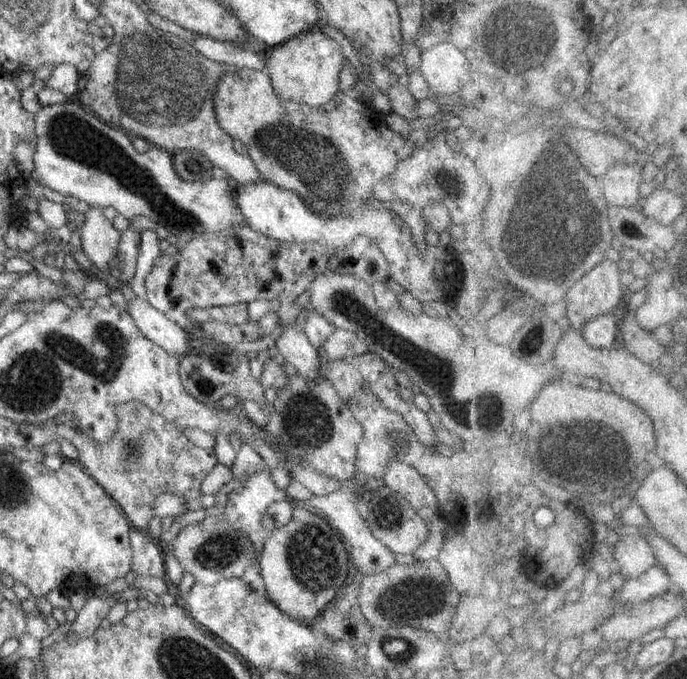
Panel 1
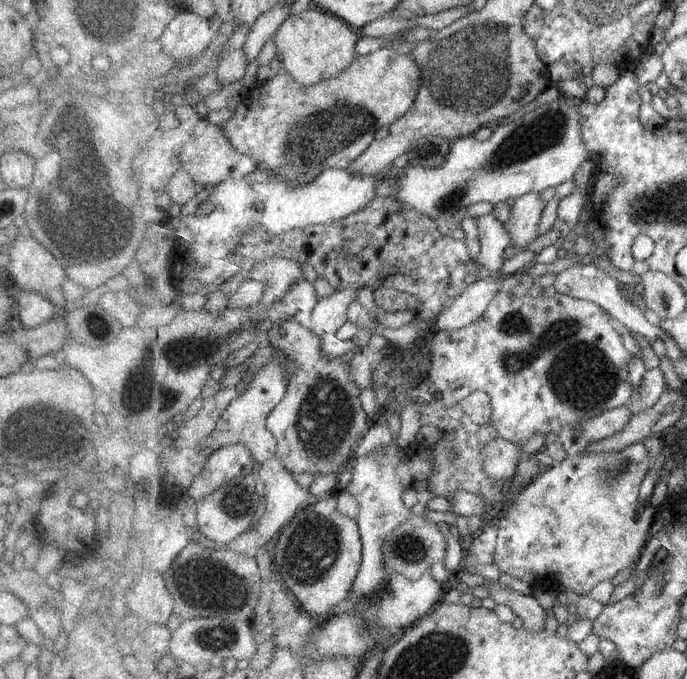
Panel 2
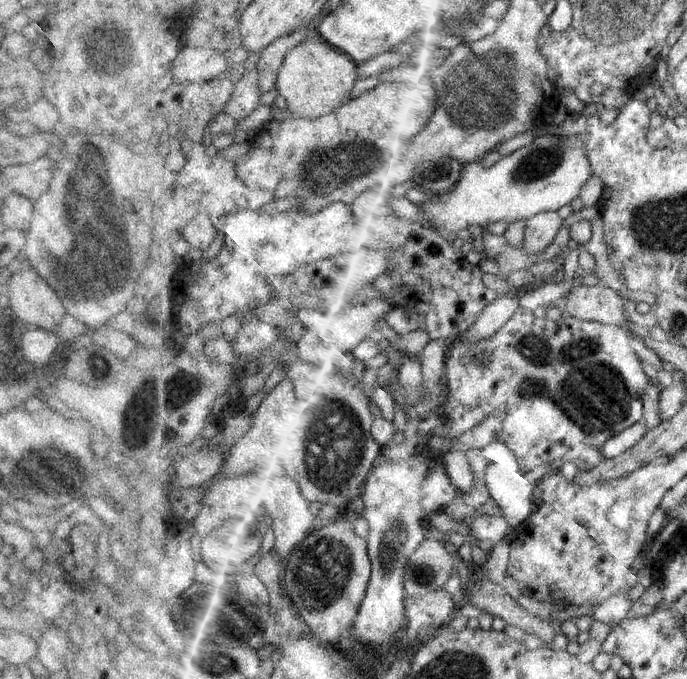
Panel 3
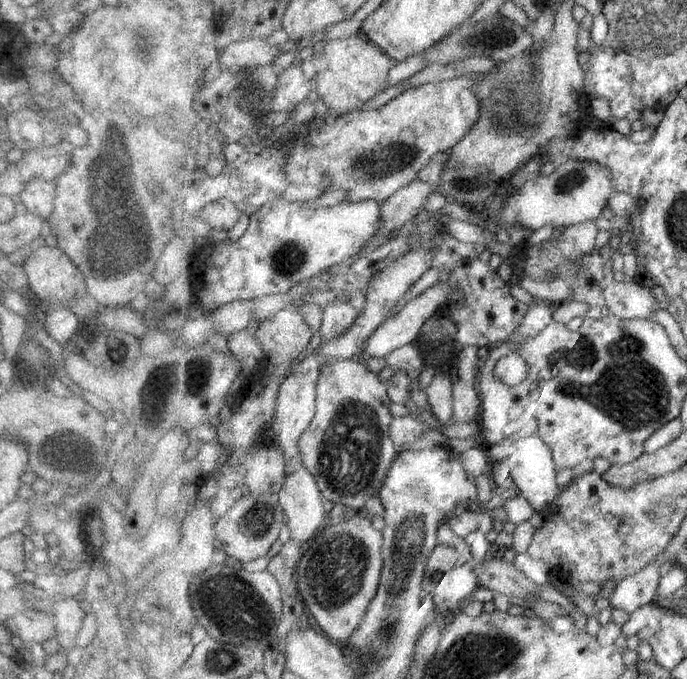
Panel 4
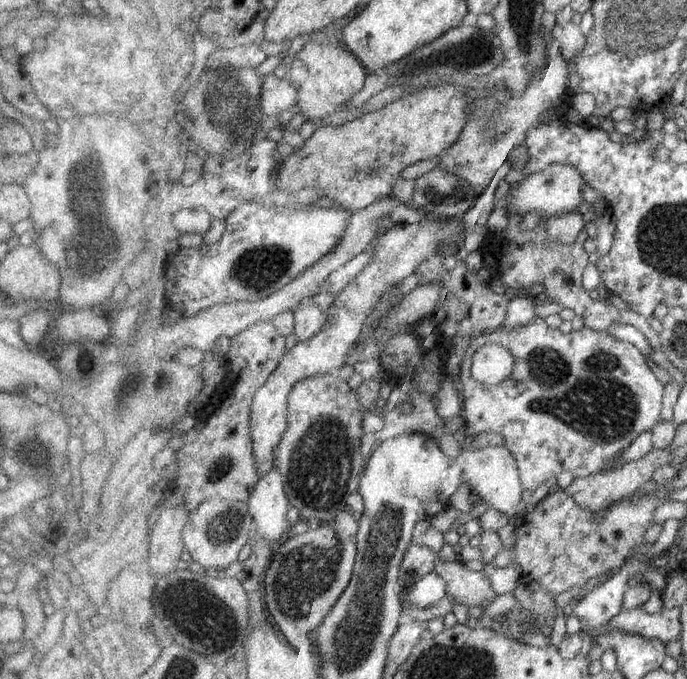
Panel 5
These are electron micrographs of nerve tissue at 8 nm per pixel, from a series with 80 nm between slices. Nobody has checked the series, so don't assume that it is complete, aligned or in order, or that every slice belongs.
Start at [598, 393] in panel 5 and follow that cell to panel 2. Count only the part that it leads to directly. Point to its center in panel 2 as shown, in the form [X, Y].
[549, 364]

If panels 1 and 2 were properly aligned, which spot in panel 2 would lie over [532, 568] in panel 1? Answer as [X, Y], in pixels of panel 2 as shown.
[90, 552]

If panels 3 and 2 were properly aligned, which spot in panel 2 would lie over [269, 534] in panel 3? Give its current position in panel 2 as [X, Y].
[260, 508]

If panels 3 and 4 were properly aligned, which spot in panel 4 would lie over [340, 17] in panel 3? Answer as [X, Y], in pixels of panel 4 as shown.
[379, 18]

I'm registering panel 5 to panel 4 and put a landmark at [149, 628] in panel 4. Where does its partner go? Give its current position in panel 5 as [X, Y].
[113, 635]

